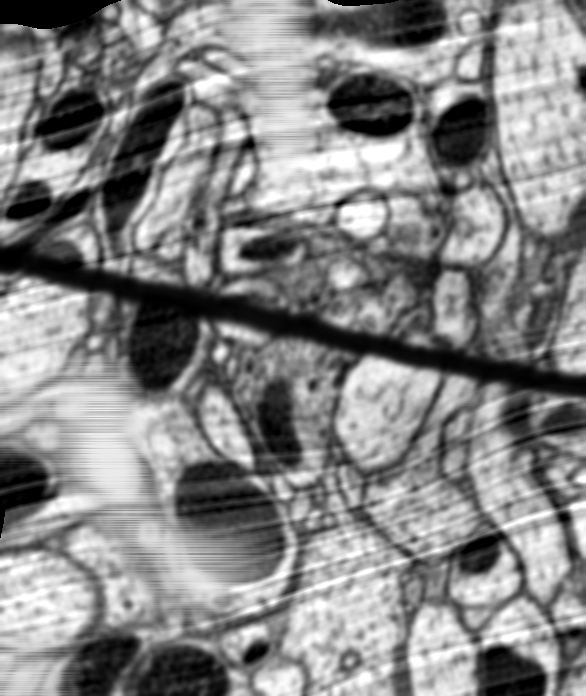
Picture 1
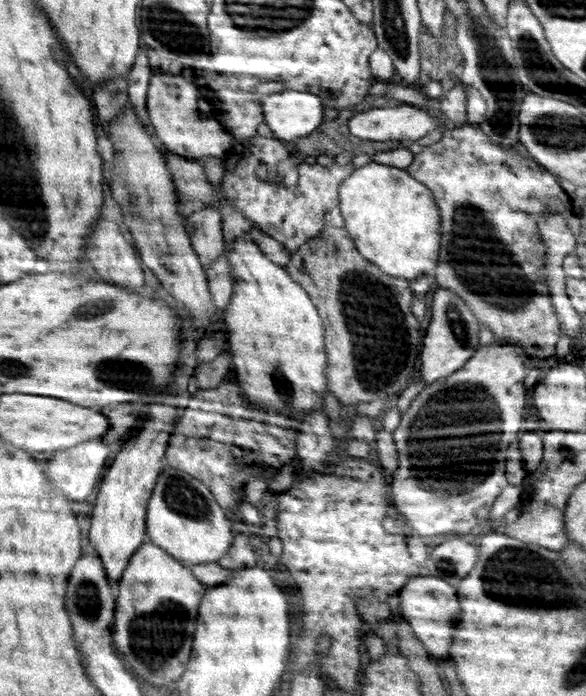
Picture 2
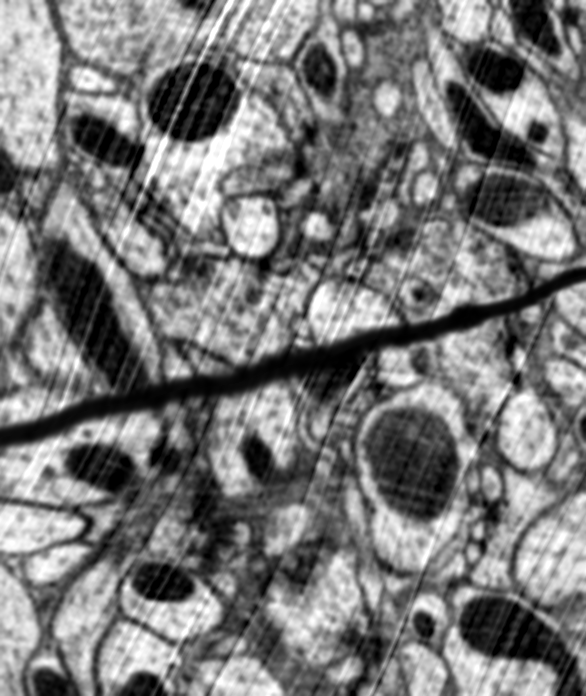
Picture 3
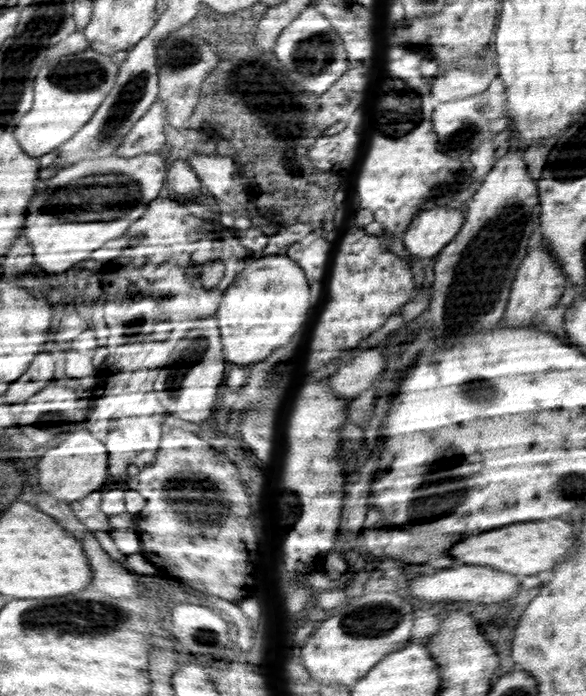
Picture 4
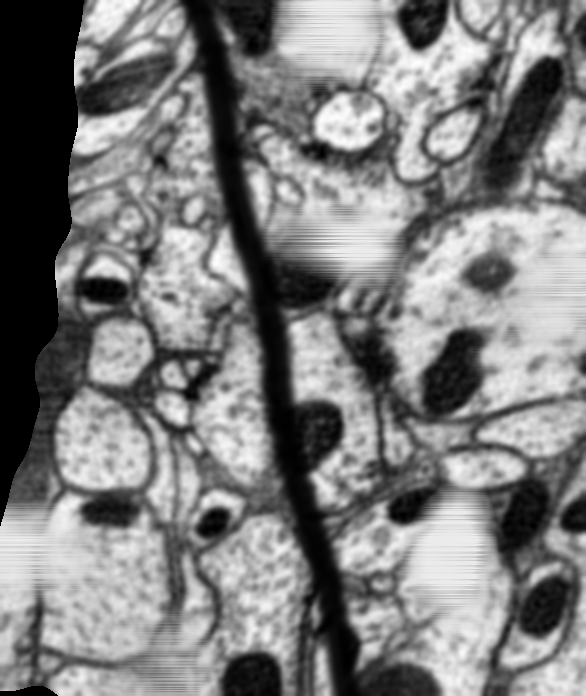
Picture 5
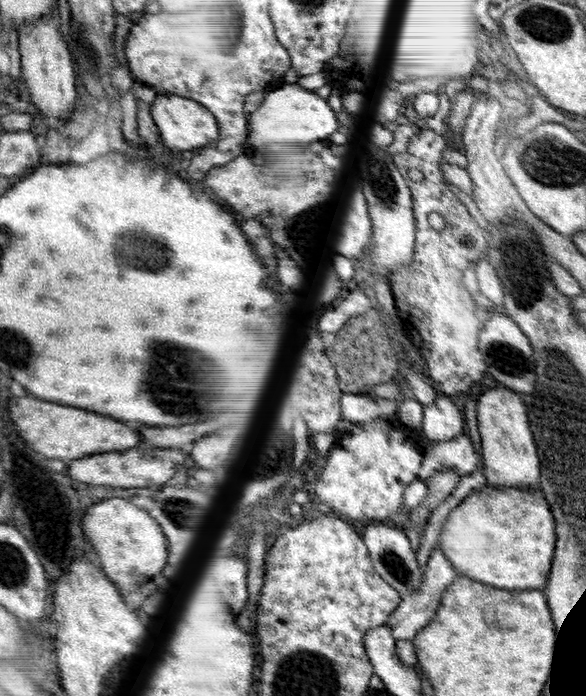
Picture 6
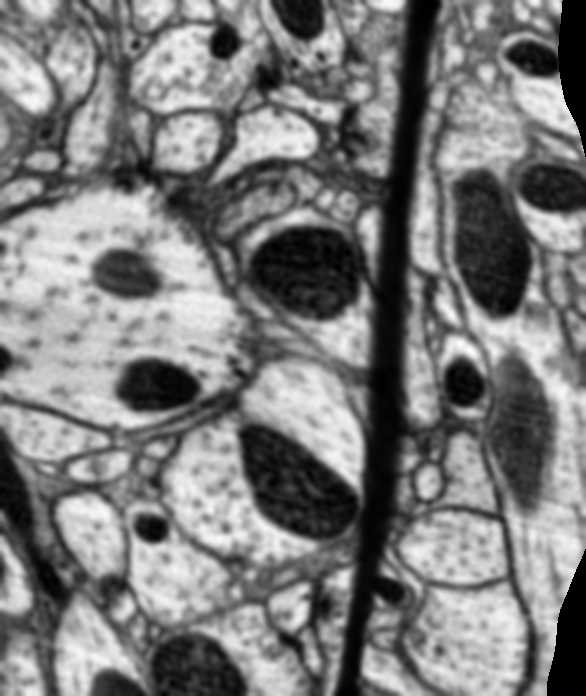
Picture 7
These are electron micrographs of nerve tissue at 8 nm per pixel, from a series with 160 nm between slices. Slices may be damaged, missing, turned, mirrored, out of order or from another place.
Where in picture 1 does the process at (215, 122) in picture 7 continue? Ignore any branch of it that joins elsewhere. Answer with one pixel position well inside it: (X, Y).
(477, 225)

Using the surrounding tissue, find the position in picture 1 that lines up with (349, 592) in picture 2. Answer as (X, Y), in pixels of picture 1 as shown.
(344, 656)

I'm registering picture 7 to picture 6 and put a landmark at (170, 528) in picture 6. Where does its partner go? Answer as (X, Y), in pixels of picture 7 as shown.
(130, 533)

